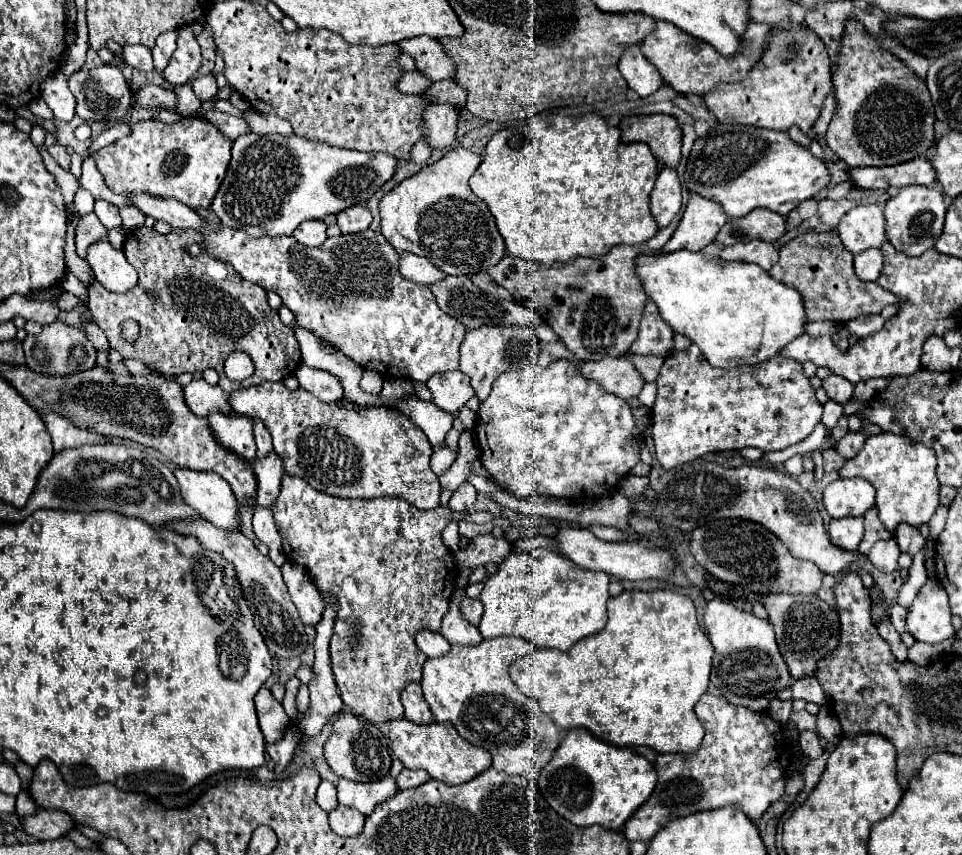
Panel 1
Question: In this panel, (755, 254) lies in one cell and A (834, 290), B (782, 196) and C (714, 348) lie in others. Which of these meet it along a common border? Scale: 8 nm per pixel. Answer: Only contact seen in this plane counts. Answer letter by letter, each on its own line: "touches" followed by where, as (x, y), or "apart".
A: touches (778, 258)
B: apart
C: touches (744, 261)

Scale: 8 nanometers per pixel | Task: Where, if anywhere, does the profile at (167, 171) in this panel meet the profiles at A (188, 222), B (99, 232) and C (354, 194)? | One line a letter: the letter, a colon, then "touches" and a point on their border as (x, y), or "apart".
A: touches (165, 198)
B: apart
C: touches (230, 154)

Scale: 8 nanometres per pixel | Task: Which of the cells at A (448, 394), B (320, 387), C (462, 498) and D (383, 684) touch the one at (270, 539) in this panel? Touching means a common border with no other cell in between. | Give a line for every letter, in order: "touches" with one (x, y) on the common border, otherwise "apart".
A: apart
B: apart
C: apart
D: touches (278, 532)

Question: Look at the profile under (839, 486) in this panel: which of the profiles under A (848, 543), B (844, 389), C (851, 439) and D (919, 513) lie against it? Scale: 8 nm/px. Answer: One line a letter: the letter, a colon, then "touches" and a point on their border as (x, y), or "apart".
A: touches (846, 516)
B: apart
C: apart
D: touches (865, 480)

